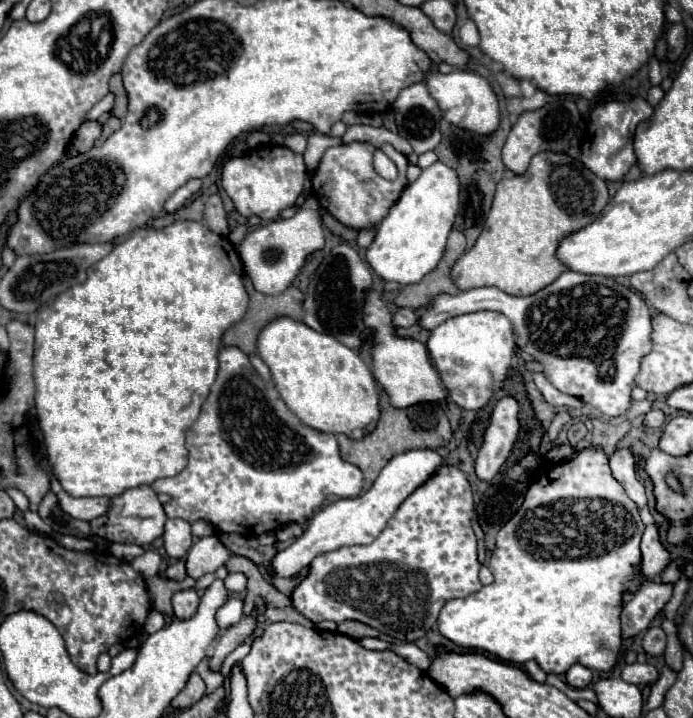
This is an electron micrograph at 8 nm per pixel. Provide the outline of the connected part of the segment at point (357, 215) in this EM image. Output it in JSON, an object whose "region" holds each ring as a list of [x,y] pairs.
{"region":[[[351,142],[351,144],[341,144],[329,148],[315,174],[313,174],[313,194],[317,202],[331,214],[335,216],[341,224],[355,228],[355,230],[373,230],[381,224],[381,220],[387,216],[391,206],[399,200],[403,188],[407,186],[405,170],[407,170],[407,156],[397,152],[391,144],[383,144],[381,150],[395,162],[399,176],[395,182],[389,182],[381,178],[375,168],[373,168],[373,152],[375,148],[365,142]]]}

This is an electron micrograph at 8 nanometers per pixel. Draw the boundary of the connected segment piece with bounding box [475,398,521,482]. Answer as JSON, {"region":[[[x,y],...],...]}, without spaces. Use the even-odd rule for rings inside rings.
{"region":[[[503,398],[497,402],[491,414],[491,424],[485,432],[483,446],[479,448],[475,460],[475,474],[479,480],[491,482],[491,478],[499,472],[499,468],[507,460],[521,428],[517,412],[519,408],[515,398]]]}

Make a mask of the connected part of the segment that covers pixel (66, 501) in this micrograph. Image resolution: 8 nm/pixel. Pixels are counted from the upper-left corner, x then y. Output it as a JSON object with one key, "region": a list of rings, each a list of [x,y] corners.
{"region":[[[53,480],[53,494],[57,496],[57,502],[59,502],[59,508],[69,514],[71,518],[77,518],[77,520],[91,520],[91,518],[97,518],[99,514],[105,514],[107,512],[107,498],[89,498],[89,496],[81,496],[81,498],[75,498],[75,496],[69,496],[61,484],[57,480]]]}

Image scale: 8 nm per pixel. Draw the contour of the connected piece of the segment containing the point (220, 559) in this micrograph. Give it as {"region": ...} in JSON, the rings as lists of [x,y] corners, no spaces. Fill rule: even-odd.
{"region":[[[207,536],[207,538],[199,538],[185,560],[185,568],[187,568],[187,576],[191,578],[201,578],[207,572],[215,572],[219,566],[223,566],[229,560],[229,550],[219,542],[219,536]]]}

